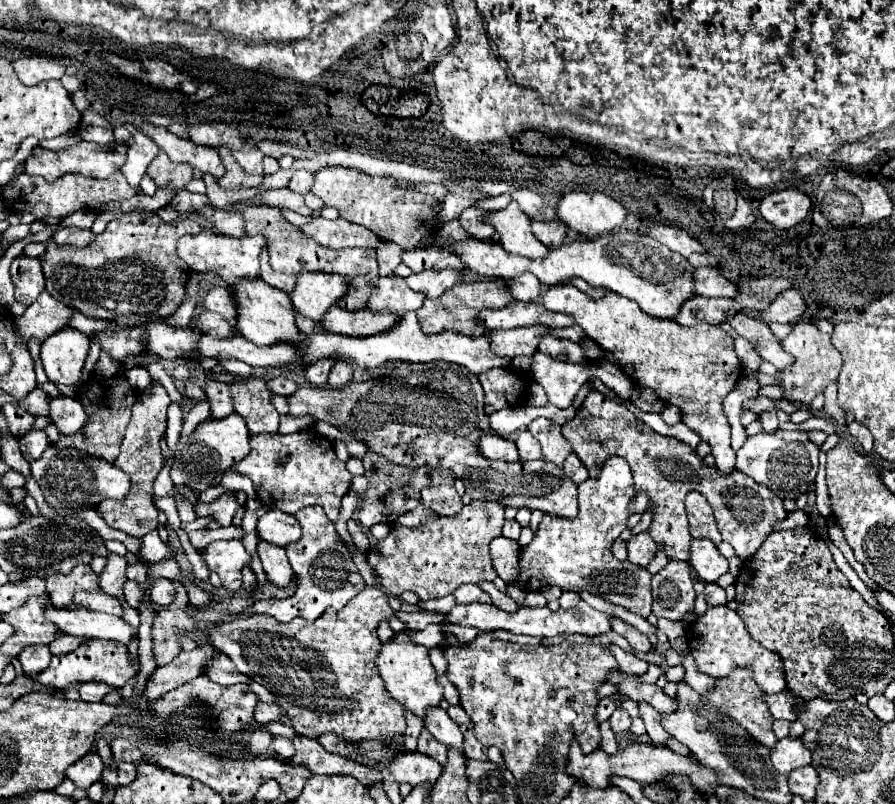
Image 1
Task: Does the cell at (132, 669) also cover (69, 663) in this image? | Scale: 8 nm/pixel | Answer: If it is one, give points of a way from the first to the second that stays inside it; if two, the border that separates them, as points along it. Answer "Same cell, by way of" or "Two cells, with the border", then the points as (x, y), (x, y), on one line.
Same cell, by way of (101, 672)

